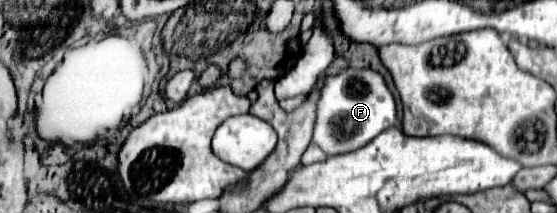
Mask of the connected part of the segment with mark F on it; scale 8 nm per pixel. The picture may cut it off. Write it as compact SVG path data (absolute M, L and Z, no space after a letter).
M370 67L346 69L342 71L342 75L330 77L324 83L318 101L318 115L312 141L326 155L350 153L370 143L382 131L390 129L394 121L396 121L396 101L390 89L386 87L384 77Z

